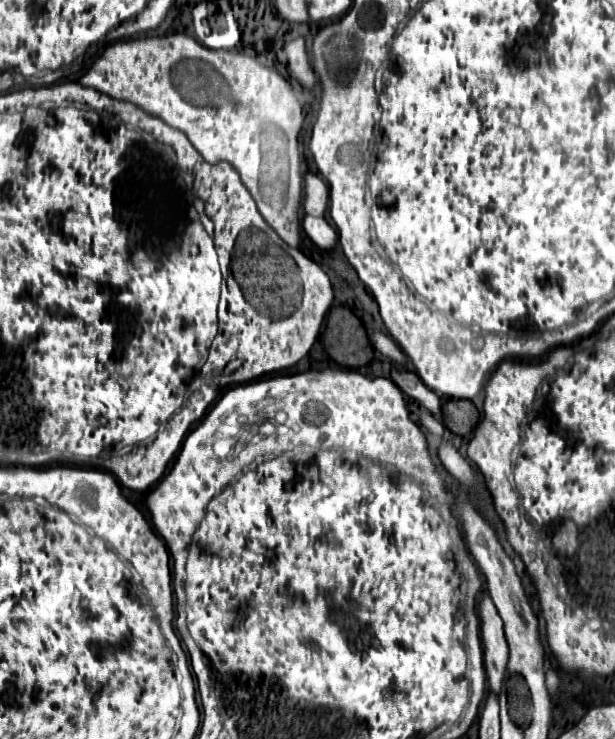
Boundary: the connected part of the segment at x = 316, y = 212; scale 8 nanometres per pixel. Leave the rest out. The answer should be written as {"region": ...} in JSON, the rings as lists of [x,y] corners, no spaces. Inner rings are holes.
{"region":[[[308,172],[306,174],[306,186],[304,186],[304,198],[302,198],[302,208],[306,214],[312,216],[324,216],[324,210],[328,206],[328,186],[326,182]]]}

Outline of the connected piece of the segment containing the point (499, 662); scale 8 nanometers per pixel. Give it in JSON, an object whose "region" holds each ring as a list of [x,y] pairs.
{"region":[[[482,592],[478,602],[478,618],[480,618],[480,638],[484,648],[484,668],[488,676],[488,684],[492,692],[500,692],[500,684],[504,678],[504,664],[508,662],[508,644],[504,640],[504,630],[496,606],[488,592]]]}

